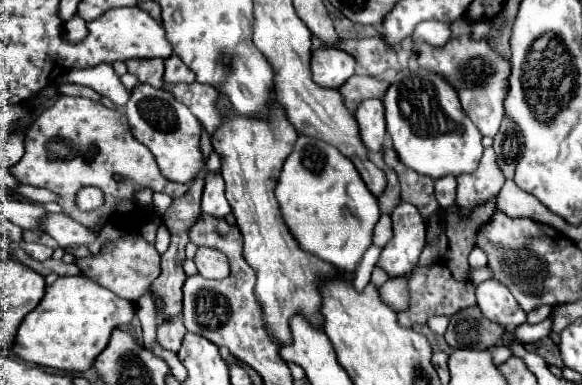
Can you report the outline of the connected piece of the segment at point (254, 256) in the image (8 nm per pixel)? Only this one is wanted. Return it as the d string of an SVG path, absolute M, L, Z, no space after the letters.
M273 101L267 121L235 113L211 137L213 149L221 155L223 163L221 175L225 179L225 195L245 239L243 257L257 273L255 295L263 305L269 331L275 333L275 339L281 345L291 341L289 319L297 313L305 315L315 327L321 327L319 281L333 277L337 271L333 265L315 259L315 255L307 255L307 251L295 243L295 237L287 231L283 217L279 215L279 205L275 203L275 183L279 179L283 159L287 159L287 155L293 151L295 139L297 131L291 127L283 107L277 101Z

